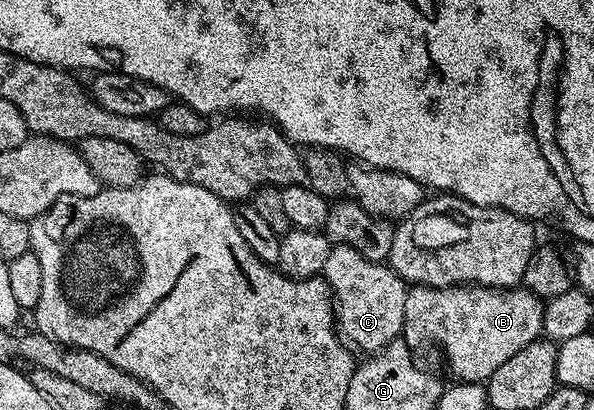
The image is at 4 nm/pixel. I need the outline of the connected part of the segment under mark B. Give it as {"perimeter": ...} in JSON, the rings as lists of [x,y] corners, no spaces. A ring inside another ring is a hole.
{"perimeter":[[[424,284],[409,287],[402,339],[409,348],[436,343],[444,351],[444,360],[456,382],[487,382],[522,346],[530,346],[541,335],[544,306],[540,297],[523,286],[481,288],[457,286],[428,288]]]}

